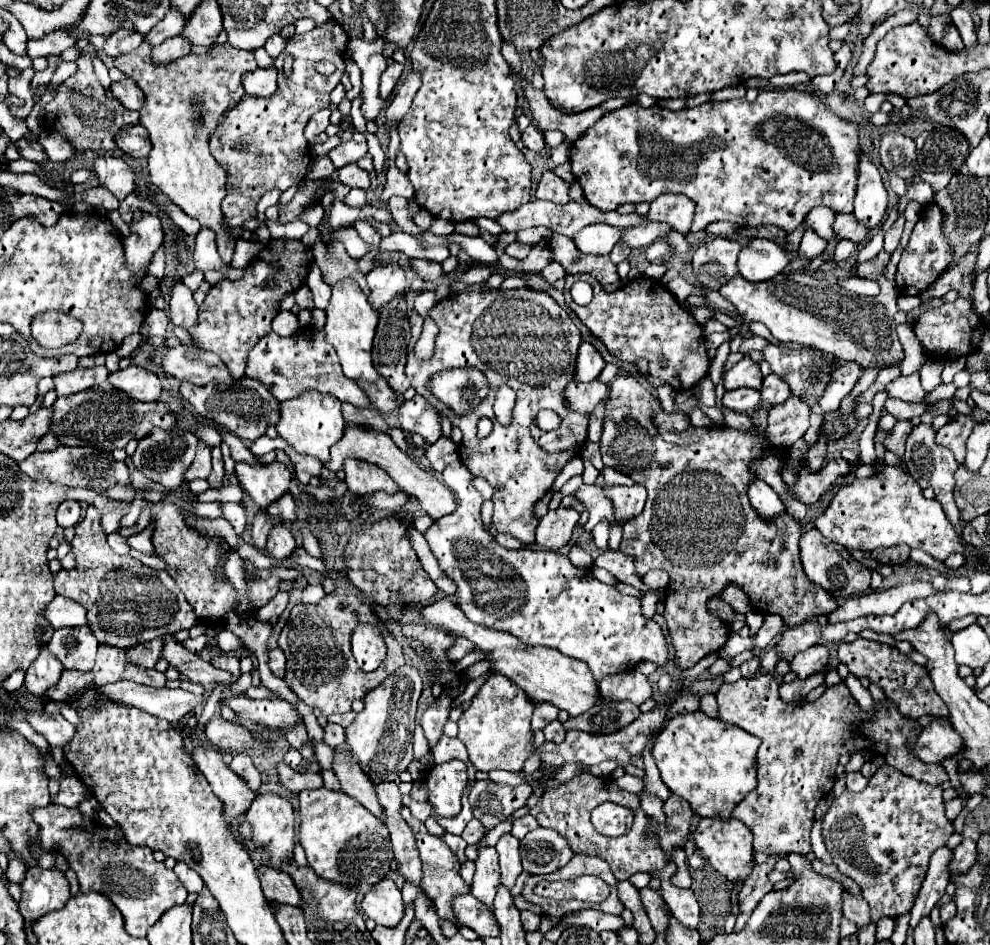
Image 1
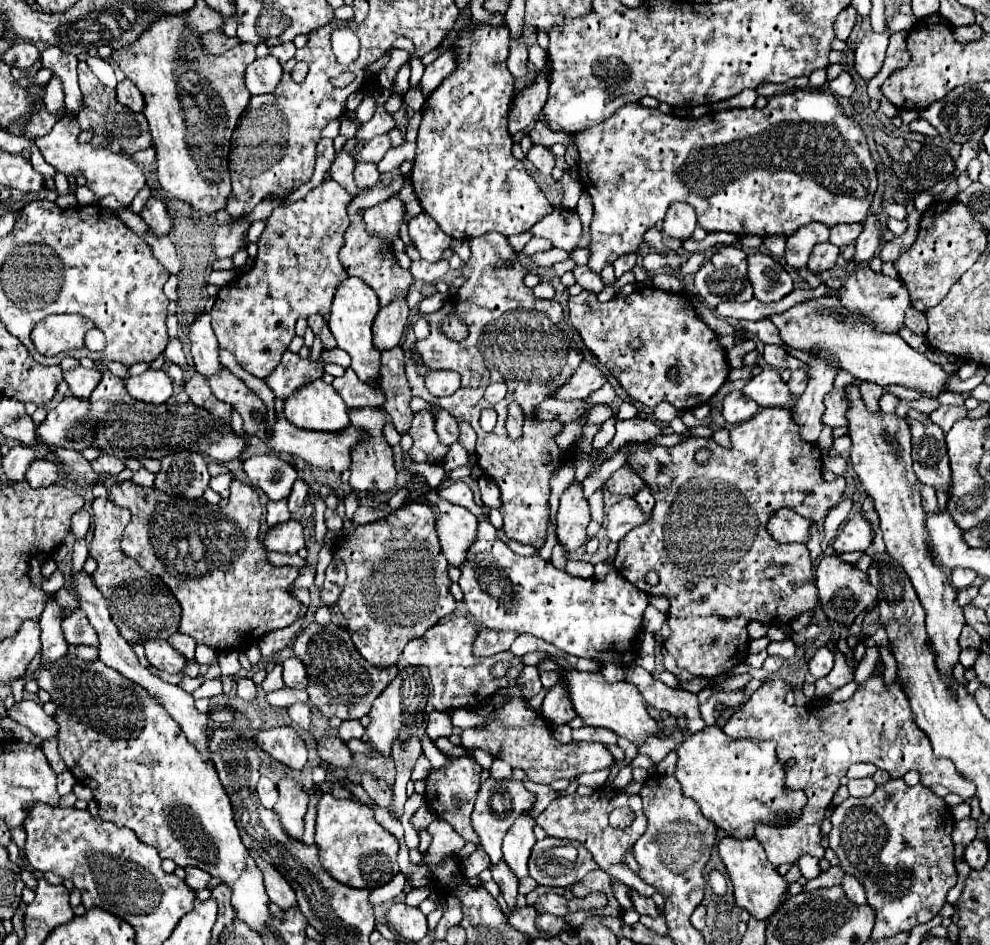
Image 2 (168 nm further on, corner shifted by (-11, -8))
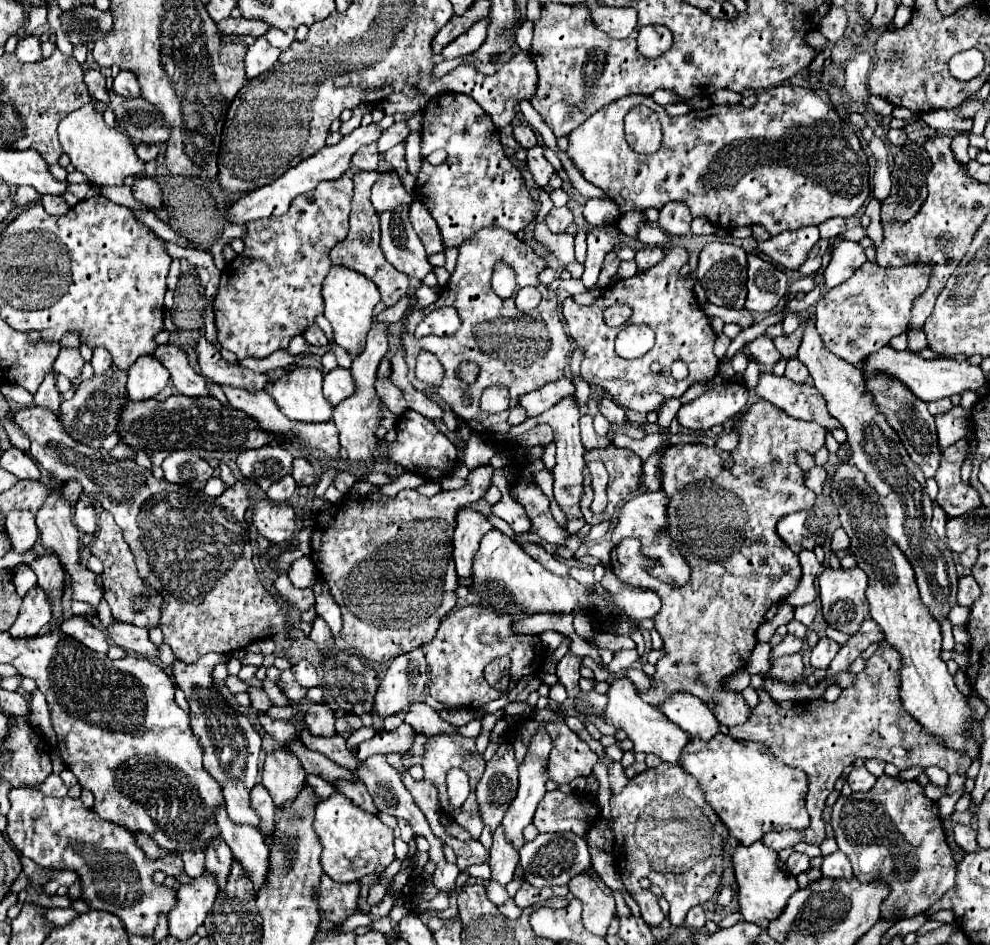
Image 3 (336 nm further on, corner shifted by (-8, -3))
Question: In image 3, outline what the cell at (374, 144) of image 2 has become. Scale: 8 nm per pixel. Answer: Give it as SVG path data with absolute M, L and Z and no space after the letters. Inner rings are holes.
M405 121L393 123L389 129L385 129L385 131L381 133L381 137L379 137L379 141L377 141L377 143L379 143L379 151L381 151L381 153L389 151L391 147L403 143L403 141L407 139L407 135L409 135L409 127L407 127Z

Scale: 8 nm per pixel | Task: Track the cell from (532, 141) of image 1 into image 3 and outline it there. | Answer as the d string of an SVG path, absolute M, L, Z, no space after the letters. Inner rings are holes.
M539 145L527 149L527 167L533 173L533 179L539 187L545 187L549 183L551 175L555 173L551 163L543 157L543 147L539 147Z

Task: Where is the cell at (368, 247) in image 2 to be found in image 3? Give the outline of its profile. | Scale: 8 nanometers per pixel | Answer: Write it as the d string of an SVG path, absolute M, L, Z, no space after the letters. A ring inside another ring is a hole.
M359 171L353 175L353 183L355 183L355 195L351 201L351 217L349 217L349 235L337 243L331 249L331 261L333 265L343 265L349 267L365 277L369 277L381 291L381 301L385 303L385 307L395 305L405 293L407 293L407 275L399 273L383 255L381 247L379 247L379 215L375 213L369 195L371 195L371 185L379 179L377 171Z

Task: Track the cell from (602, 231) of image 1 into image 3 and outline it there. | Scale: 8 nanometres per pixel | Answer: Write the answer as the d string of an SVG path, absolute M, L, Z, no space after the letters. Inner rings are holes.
M679 201L667 203L659 213L659 225L669 235L687 235L691 229L691 213Z

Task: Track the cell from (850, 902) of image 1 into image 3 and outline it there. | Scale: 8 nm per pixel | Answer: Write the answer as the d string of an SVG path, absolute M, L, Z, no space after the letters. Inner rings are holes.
M835 851L835 853L823 857L821 873L823 873L823 877L831 877L831 879L841 879L841 877L851 879L853 877L851 863L847 861L847 855L843 855L841 851Z

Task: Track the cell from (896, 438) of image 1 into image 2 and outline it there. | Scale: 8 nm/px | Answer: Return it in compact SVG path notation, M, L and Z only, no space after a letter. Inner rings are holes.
M922 484L920 496L922 496L922 506L924 506L926 512L938 512L938 504L936 504L936 492L934 492L934 488Z

